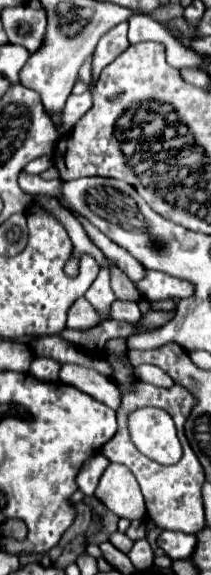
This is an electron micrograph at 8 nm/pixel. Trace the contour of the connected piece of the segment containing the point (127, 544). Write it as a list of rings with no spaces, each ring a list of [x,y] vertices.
[[[116,531],[116,533],[112,533],[110,535],[110,543],[114,545],[114,547],[118,547],[122,553],[128,553],[130,551],[130,547],[134,545],[134,541],[132,539],[128,539],[124,533],[120,533],[120,531]]]

